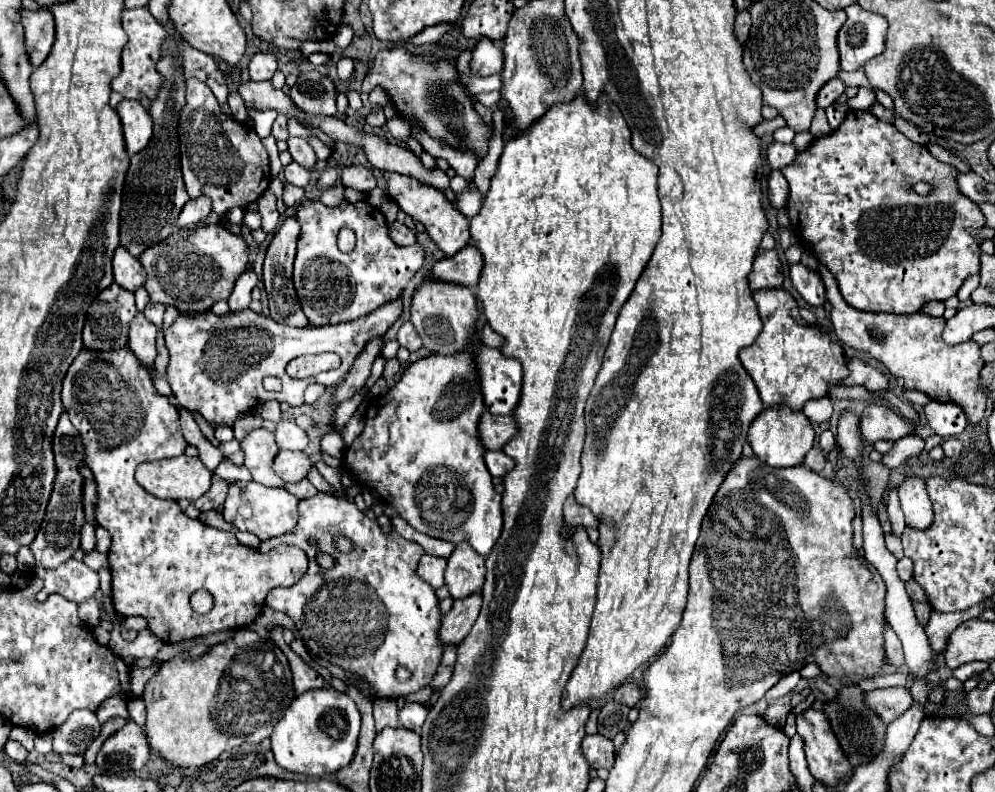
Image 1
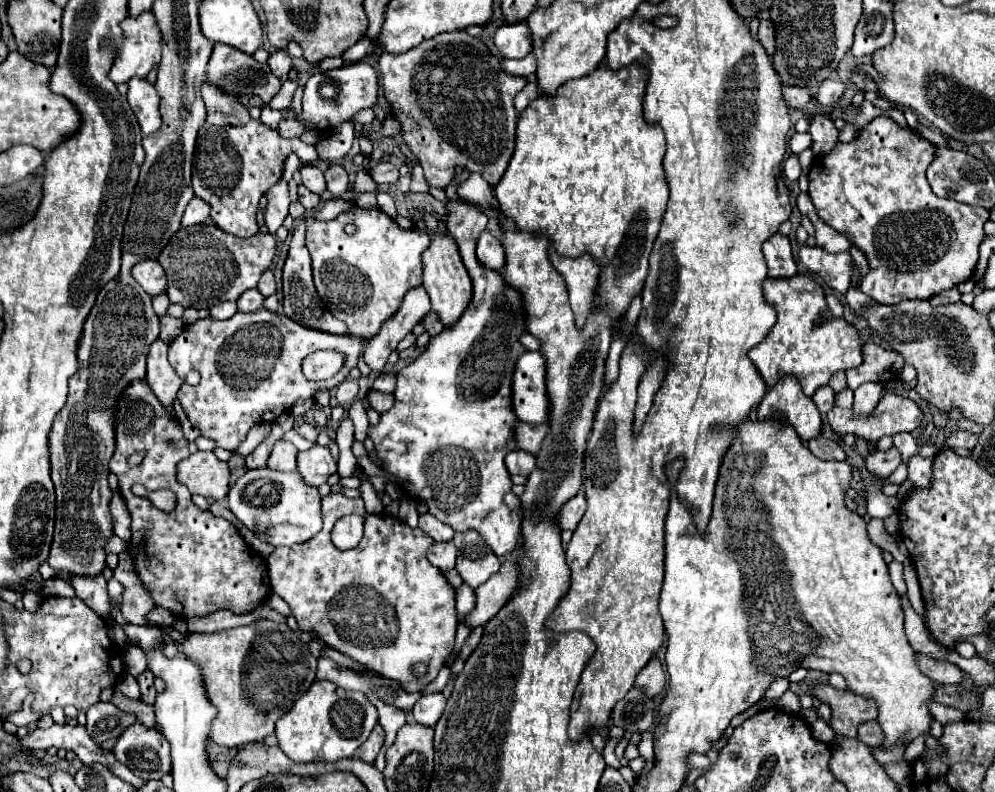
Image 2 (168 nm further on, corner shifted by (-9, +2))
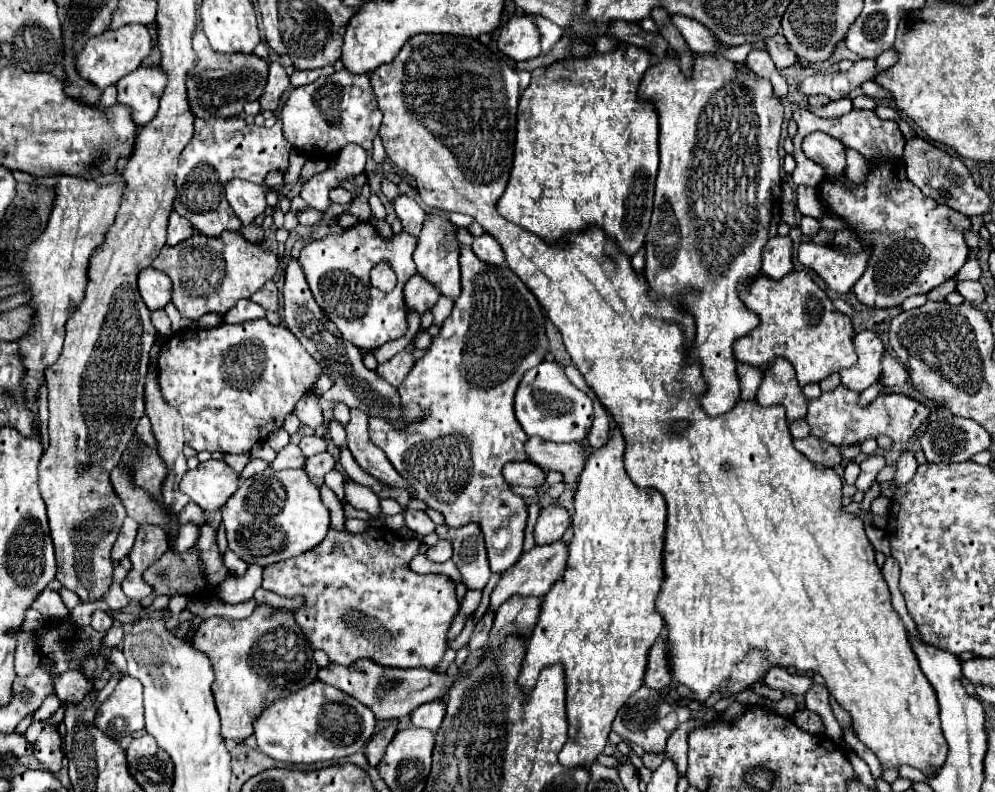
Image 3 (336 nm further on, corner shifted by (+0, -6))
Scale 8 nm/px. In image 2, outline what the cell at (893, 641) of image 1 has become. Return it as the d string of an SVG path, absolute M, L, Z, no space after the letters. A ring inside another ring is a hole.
M915 653L915 661L917 661L921 673L929 675L937 683L959 683L963 677L961 669L949 661L933 661L931 657L929 659L921 657L919 653Z

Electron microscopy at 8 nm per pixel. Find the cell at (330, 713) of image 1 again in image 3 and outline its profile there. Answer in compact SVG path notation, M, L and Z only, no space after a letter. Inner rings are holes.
M314 681L284 699L276 699L254 721L258 749L276 761L294 765L310 765L354 755L372 739L374 733L374 713L354 697L322 681Z

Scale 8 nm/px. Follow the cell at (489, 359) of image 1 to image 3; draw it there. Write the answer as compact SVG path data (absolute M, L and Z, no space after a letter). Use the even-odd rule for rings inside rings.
M552 361L540 363L522 377L516 391L514 407L516 417L526 435L538 435L554 443L578 443L586 439L594 421L594 407L590 395L586 395L574 383L570 383L570 379L564 373L564 367Z

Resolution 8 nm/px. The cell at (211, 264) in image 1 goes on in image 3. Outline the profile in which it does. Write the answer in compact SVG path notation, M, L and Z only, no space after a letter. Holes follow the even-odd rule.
M194 233L188 241L176 247L162 247L152 267L166 273L174 283L172 303L180 315L198 321L206 313L226 313L240 299L250 299L278 269L278 257L264 251L260 243L250 243L242 233L222 233L220 237L204 237Z

